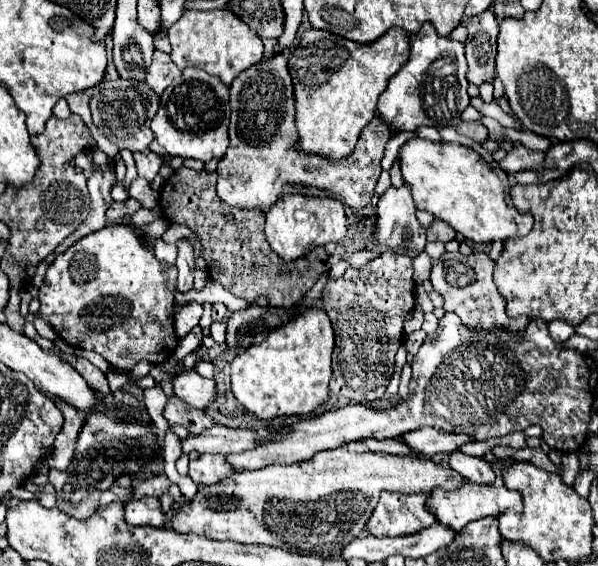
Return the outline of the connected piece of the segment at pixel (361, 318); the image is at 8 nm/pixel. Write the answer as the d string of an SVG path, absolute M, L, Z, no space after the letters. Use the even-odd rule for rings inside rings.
M382 253L380 257L368 261L360 269L346 269L346 273L336 279L328 281L324 287L322 305L332 321L334 335L336 335L336 347L332 355L332 367L334 377L330 381L330 391L338 397L354 399L356 403L370 403L380 399L392 379L394 373L394 357L402 339L402 323L406 315L414 309L414 279L412 279L414 267L410 255L404 253Z

